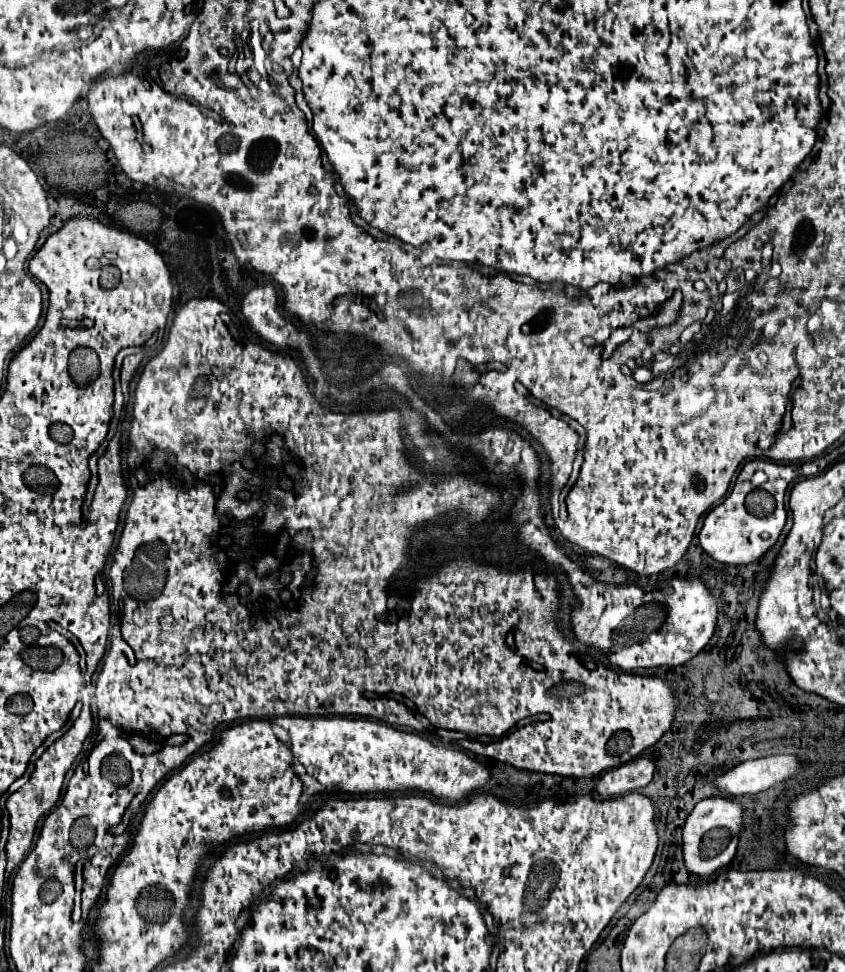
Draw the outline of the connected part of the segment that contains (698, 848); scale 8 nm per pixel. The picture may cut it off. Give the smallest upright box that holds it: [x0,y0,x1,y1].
[684,797,744,875]

